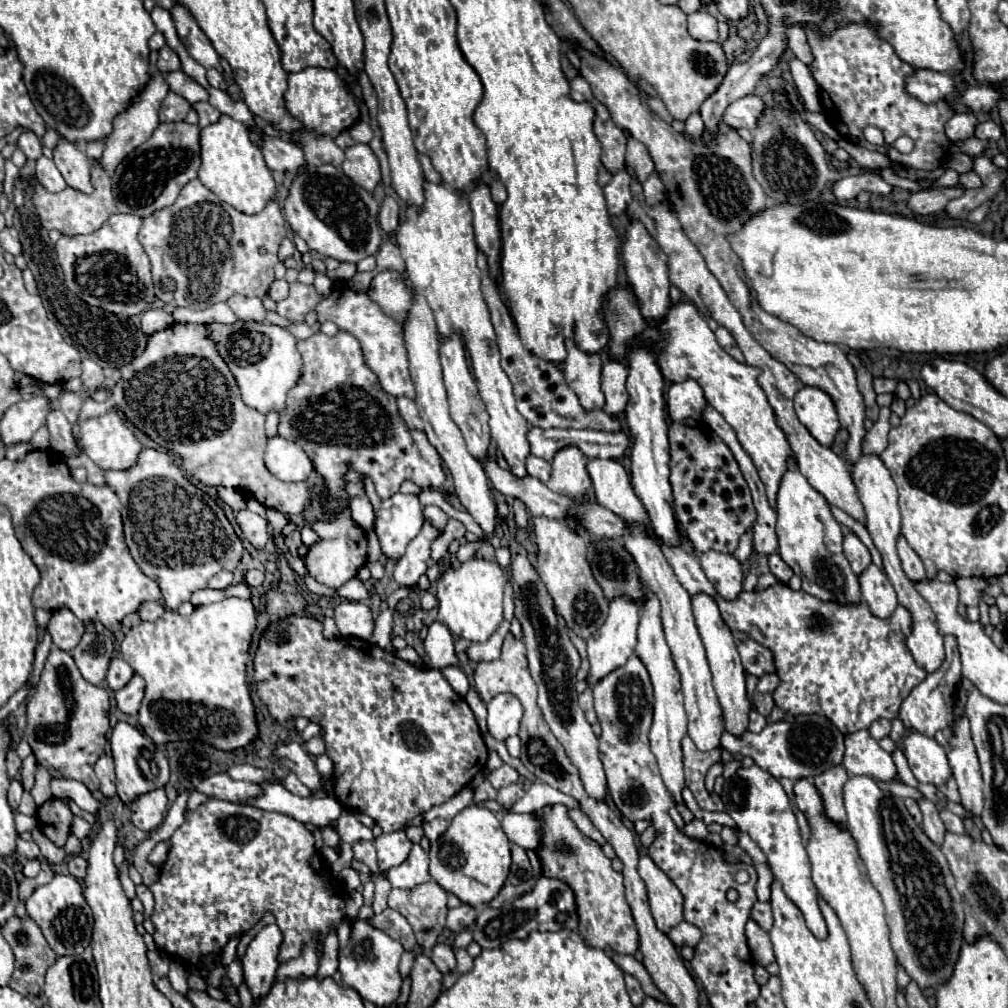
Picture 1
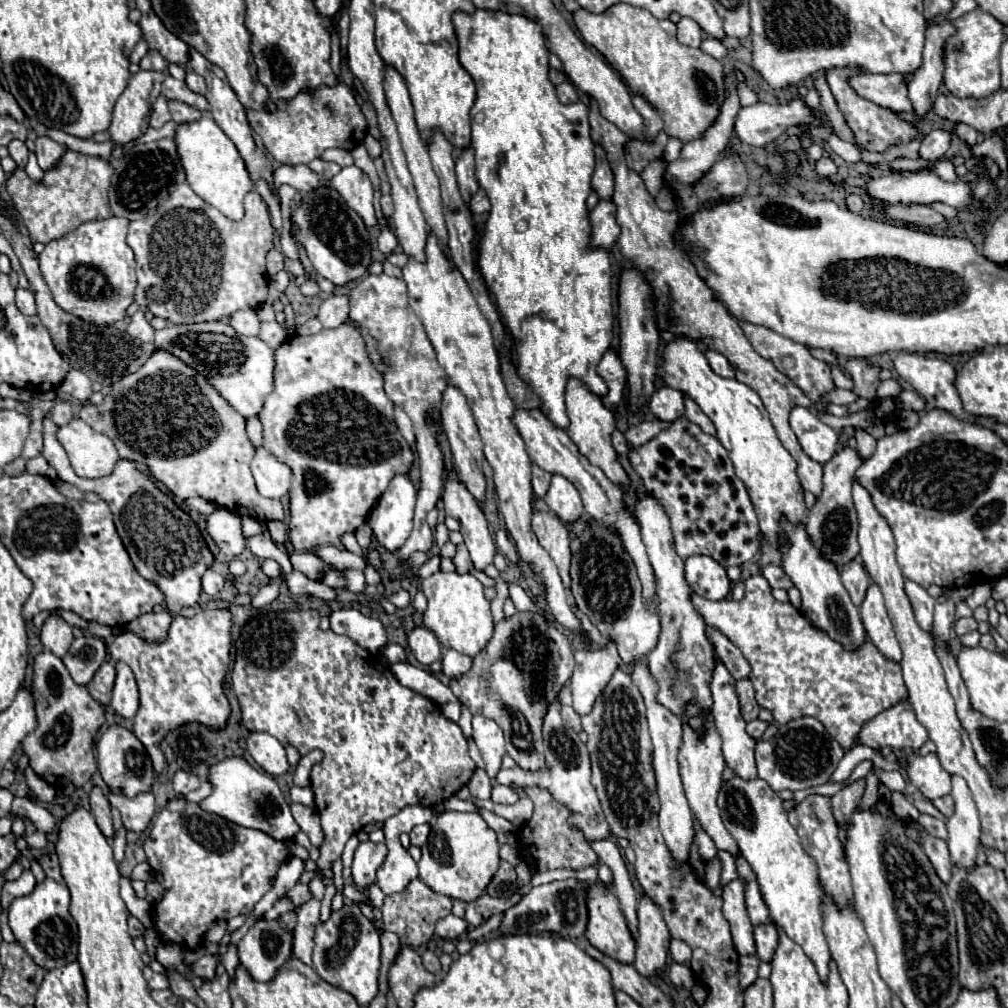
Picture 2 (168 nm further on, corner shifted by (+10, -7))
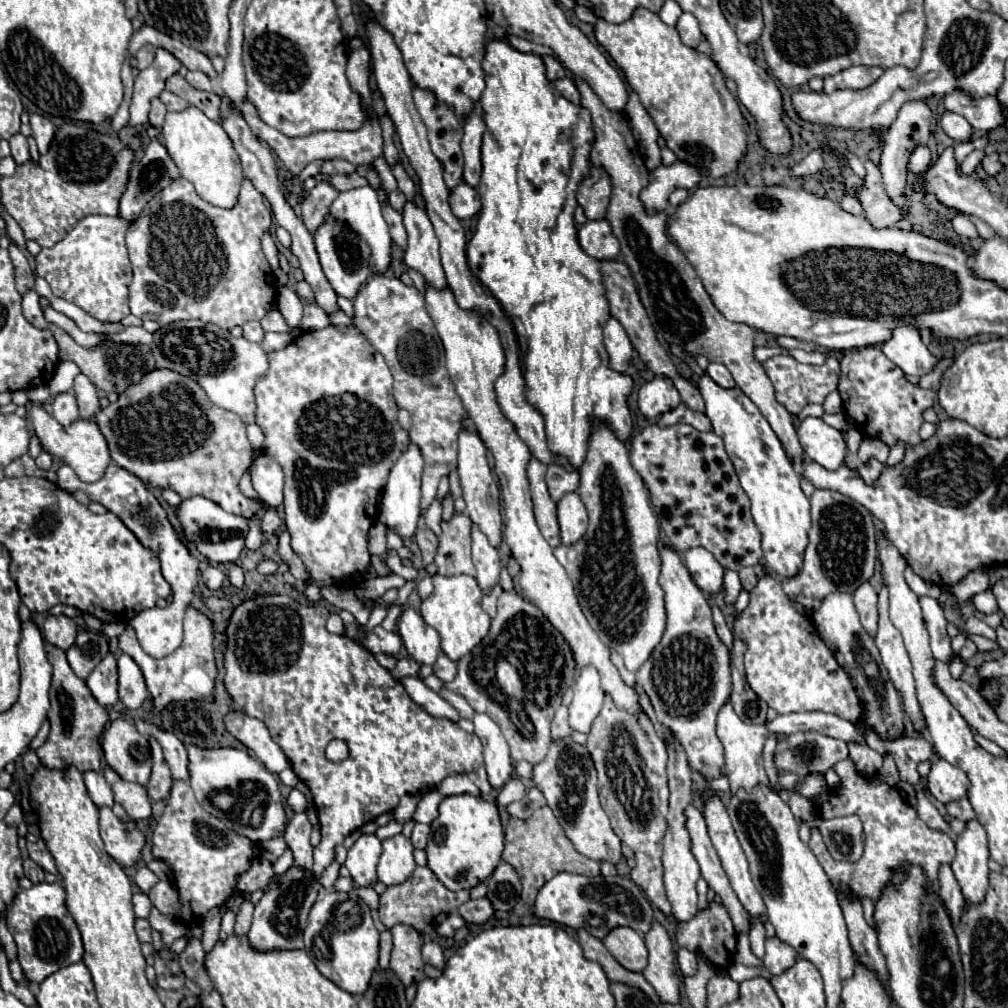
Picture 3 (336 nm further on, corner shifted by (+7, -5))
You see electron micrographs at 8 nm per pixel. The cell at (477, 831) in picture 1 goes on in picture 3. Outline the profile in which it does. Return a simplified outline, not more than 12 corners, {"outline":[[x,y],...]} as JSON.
{"outline":[[446,796],[432,820],[428,868],[470,890],[500,862],[494,802]]}

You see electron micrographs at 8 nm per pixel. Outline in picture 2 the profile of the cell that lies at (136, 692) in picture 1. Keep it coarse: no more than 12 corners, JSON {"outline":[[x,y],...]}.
{"outline":[[117,662],[111,708],[133,718],[139,708],[135,676]]}

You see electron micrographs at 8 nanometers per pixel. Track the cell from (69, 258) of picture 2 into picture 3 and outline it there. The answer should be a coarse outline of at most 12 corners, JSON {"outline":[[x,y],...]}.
{"outline":[[86,216],[40,250],[54,296],[98,320],[130,314],[120,216]]}

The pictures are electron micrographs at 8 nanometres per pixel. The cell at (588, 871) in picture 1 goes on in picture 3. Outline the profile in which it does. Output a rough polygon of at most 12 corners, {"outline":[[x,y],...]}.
{"outline":[[616,928],[602,942],[626,970],[648,966],[644,938]]}

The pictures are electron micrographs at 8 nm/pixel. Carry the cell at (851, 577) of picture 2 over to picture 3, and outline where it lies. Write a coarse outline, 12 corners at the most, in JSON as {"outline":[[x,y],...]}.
{"outline":[[862,584],[854,604],[864,630],[874,638],[878,624],[878,594]]}

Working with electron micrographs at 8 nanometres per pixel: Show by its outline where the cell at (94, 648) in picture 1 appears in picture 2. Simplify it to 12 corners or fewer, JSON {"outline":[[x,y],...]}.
{"outline":[[95,636],[75,638],[63,656],[79,686],[91,682],[105,644]]}

